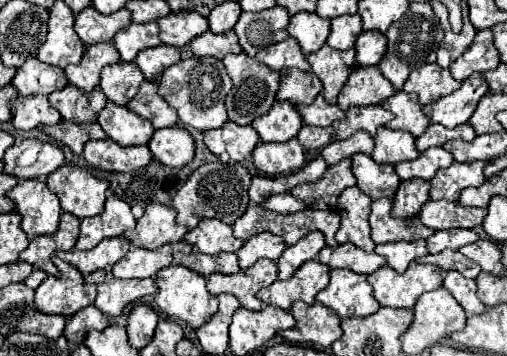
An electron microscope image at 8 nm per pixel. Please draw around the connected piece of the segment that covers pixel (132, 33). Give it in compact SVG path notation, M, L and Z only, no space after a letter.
M148 22L148 24L130 24L130 28L124 32L118 32L114 36L114 46L118 48L120 62L132 62L140 50L158 46L158 24Z

